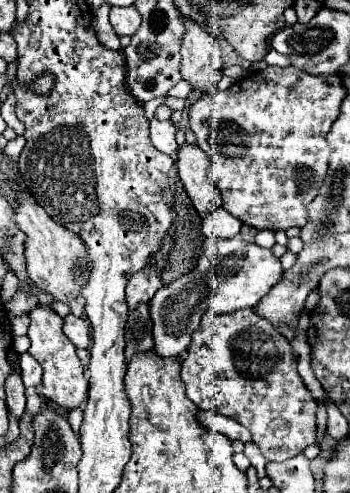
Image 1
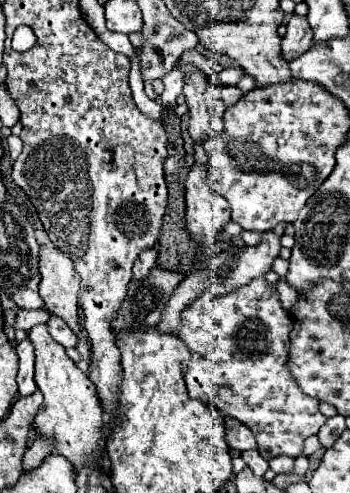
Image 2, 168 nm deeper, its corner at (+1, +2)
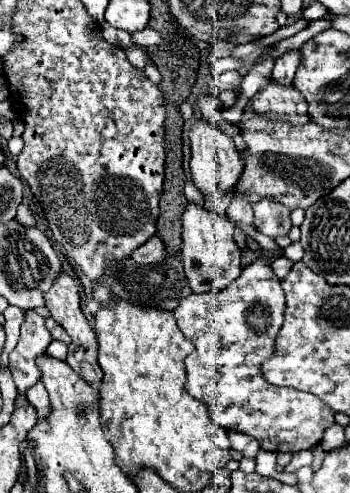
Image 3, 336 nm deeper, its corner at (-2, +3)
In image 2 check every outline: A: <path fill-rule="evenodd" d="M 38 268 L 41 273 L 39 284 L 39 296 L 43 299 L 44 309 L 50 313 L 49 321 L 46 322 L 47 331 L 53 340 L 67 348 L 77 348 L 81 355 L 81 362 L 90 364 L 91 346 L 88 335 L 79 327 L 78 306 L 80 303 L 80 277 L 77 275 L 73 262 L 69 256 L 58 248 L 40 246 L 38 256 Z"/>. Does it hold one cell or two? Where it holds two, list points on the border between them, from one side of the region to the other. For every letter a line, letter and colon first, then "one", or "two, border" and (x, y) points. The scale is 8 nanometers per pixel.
A: two, border (50, 315), (58, 315), (66, 323), (76, 336), (75, 346)

